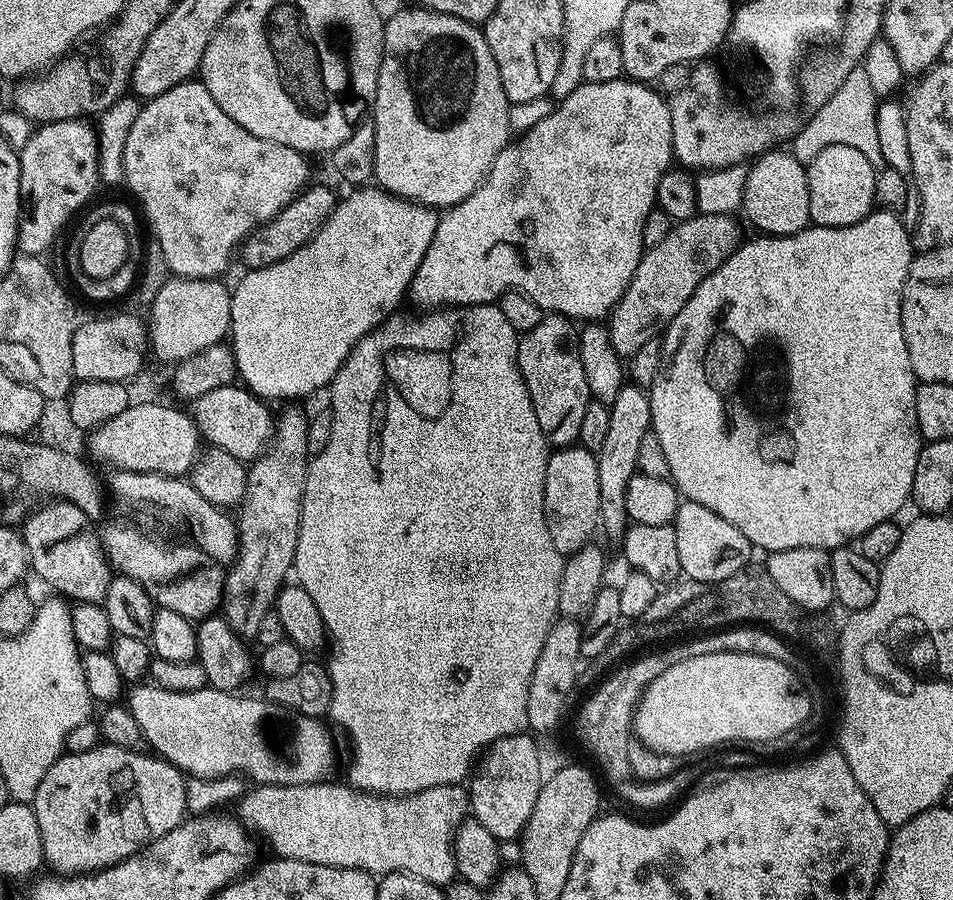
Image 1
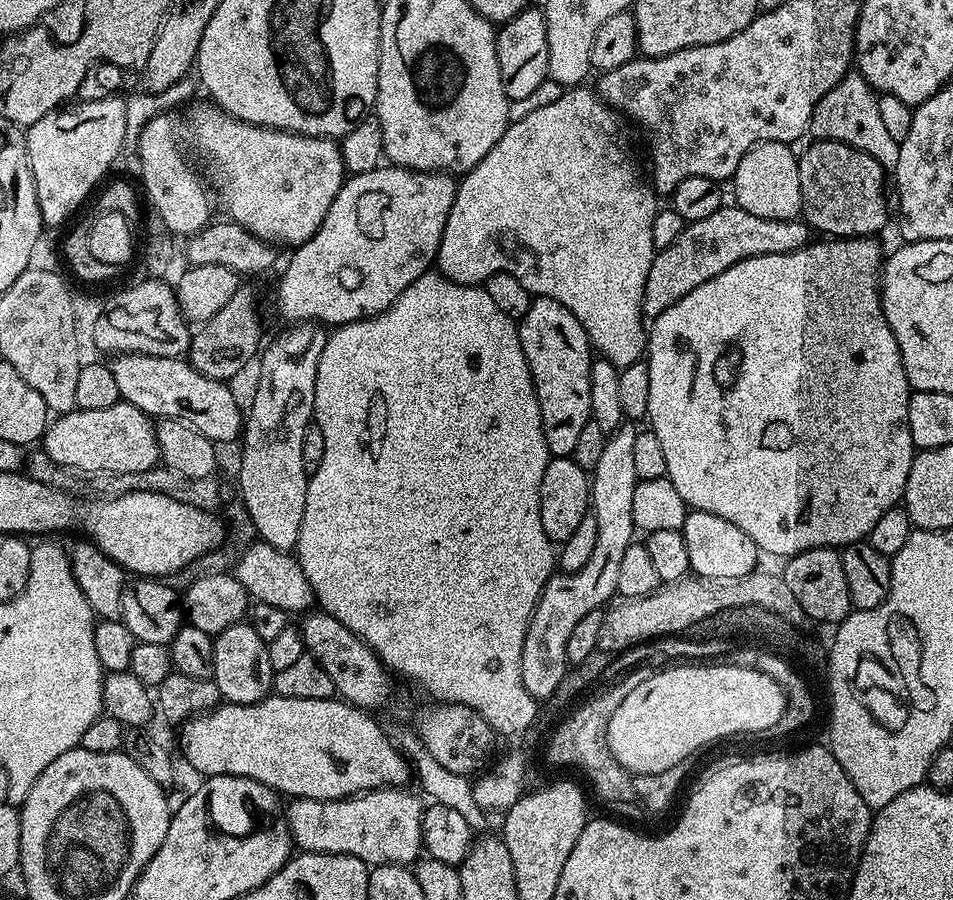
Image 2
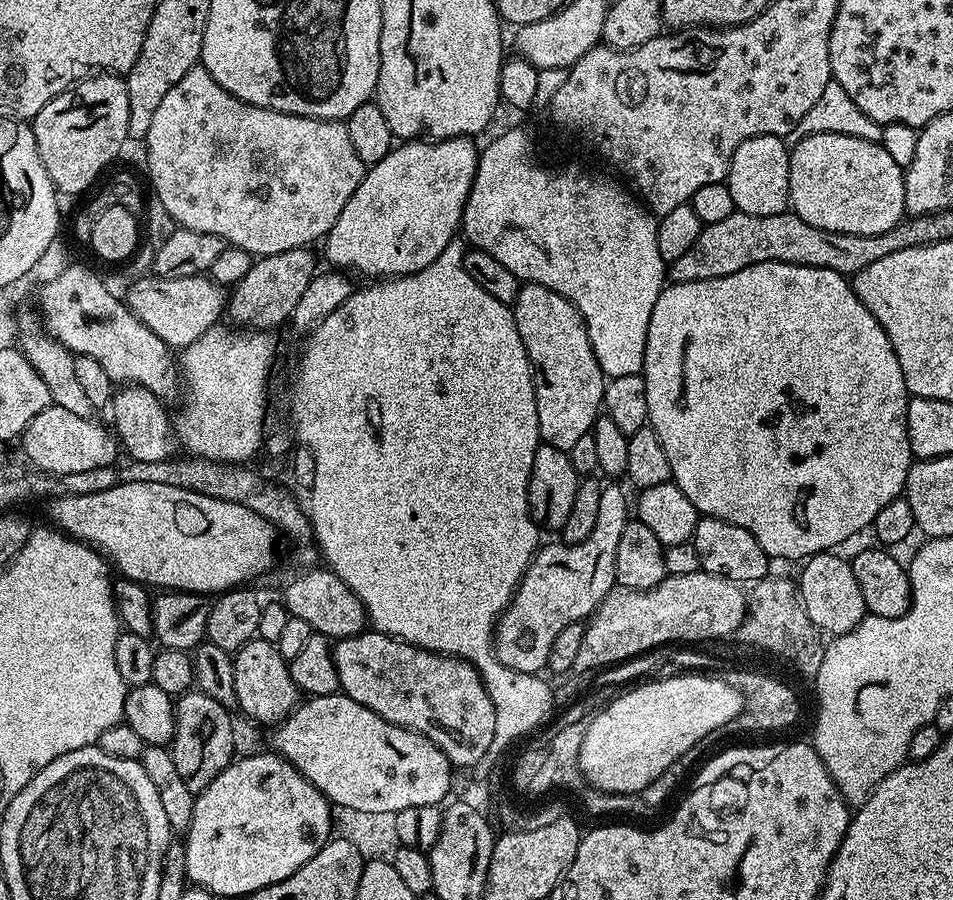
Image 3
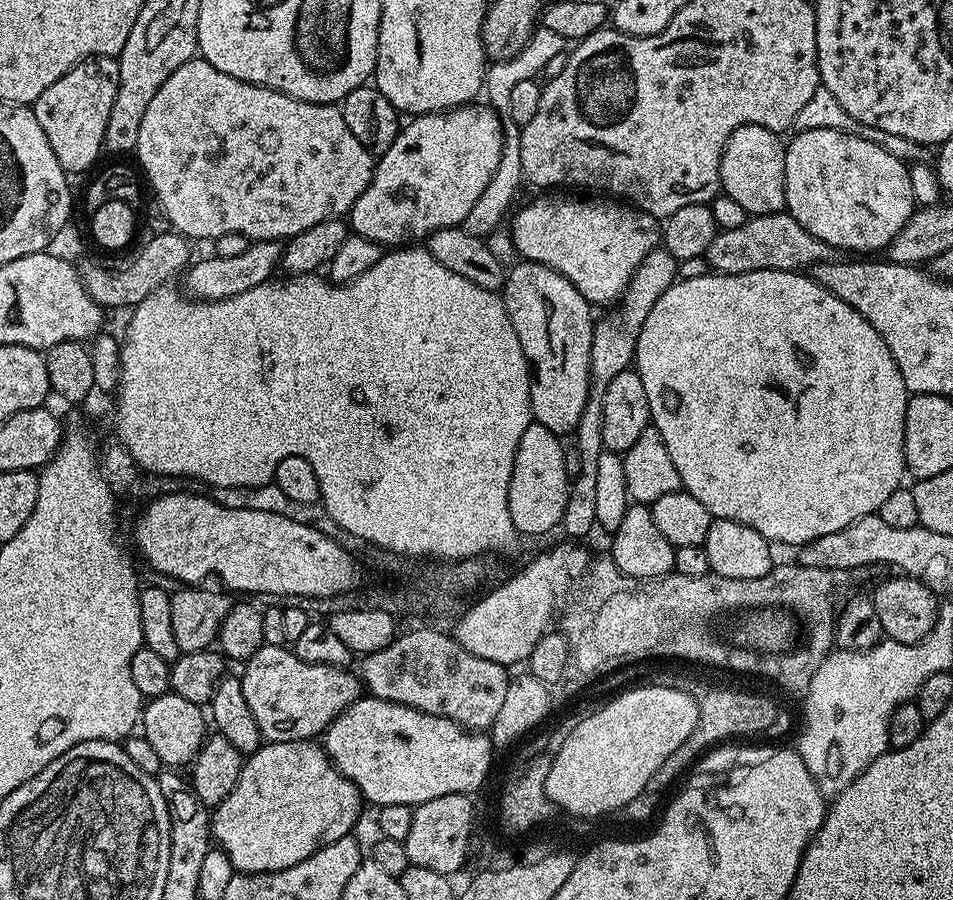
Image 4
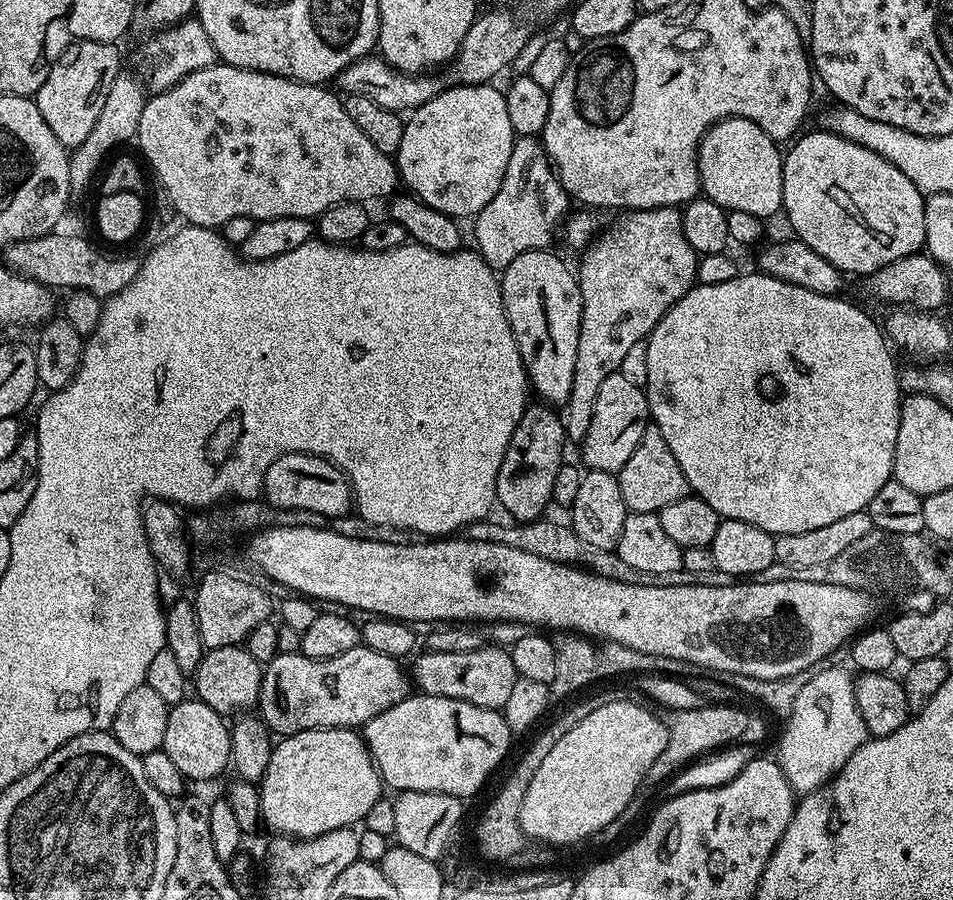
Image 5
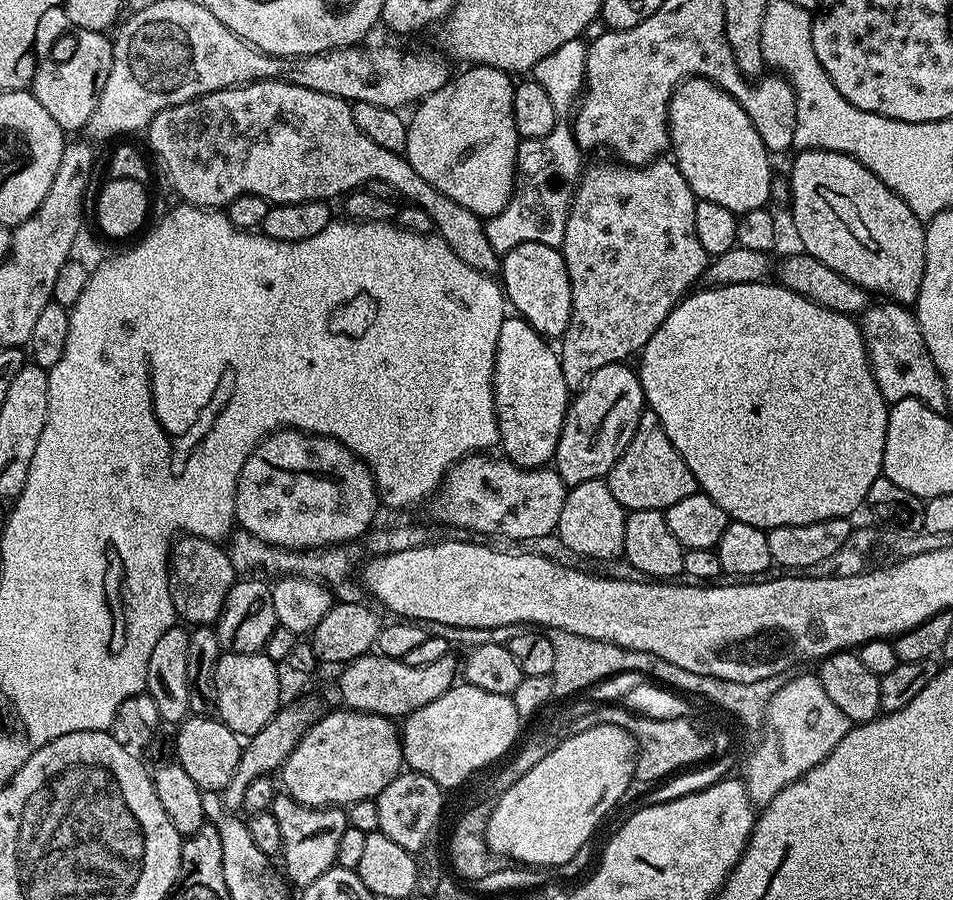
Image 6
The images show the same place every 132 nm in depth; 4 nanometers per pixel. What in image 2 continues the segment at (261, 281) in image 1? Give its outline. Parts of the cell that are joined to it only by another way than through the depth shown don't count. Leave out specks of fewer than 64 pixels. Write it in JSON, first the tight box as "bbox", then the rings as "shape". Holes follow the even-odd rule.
{"bbox":[276,166,457,326],"shape":[[[381,166],[369,172],[349,175],[338,190],[338,198],[334,198],[330,210],[326,210],[326,218],[322,222],[322,226],[307,242],[299,245],[293,251],[296,253],[289,258],[288,265],[285,266],[284,273],[281,274],[280,281],[276,284],[276,308],[285,316],[285,321],[310,320],[325,326],[339,326],[365,320],[376,316],[379,312],[385,312],[399,298],[402,290],[406,290],[406,286],[410,286],[410,282],[414,282],[433,267],[438,254],[438,246],[442,242],[442,230],[446,230],[446,218],[450,214],[450,206],[454,206],[456,186],[457,181],[447,172],[415,172],[413,168],[397,168],[395,166]]]}

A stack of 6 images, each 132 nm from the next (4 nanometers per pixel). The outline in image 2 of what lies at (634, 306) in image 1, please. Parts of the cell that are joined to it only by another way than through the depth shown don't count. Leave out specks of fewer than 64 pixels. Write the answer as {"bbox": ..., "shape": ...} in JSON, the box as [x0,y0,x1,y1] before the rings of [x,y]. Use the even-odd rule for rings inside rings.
{"bbox":[642,206,810,318],"shape":[[[735,206],[719,208],[710,218],[685,223],[682,234],[670,242],[670,246],[659,249],[652,259],[650,275],[646,278],[646,290],[642,298],[645,317],[654,318],[662,310],[670,310],[678,298],[690,294],[694,286],[710,282],[722,270],[730,270],[746,258],[762,254],[790,254],[804,247],[810,240],[810,229],[803,219],[775,220],[758,218],[746,214],[746,210]]]}

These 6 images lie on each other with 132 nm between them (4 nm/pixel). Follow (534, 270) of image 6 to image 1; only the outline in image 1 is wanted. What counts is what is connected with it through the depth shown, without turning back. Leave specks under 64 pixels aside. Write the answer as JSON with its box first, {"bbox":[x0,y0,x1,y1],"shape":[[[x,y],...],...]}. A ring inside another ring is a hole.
{"bbox":[516,315,593,446],"shape":[[[545,315],[534,330],[523,333],[516,345],[516,361],[522,378],[538,414],[538,426],[552,446],[572,446],[579,441],[582,417],[586,415],[588,401],[593,399],[590,386],[586,386],[586,373],[582,371],[582,358],[578,354],[578,328],[567,316]]]}

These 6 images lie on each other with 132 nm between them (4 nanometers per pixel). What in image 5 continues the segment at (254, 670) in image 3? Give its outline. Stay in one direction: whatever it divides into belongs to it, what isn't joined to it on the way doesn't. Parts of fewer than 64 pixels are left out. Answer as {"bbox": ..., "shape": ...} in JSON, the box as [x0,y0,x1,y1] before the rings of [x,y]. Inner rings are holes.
{"bbox":[258,646,410,737],"shape":[[[363,646],[325,660],[312,660],[300,652],[282,652],[263,665],[258,715],[281,737],[315,728],[359,729],[410,695],[410,676],[400,664],[397,657]]]}

